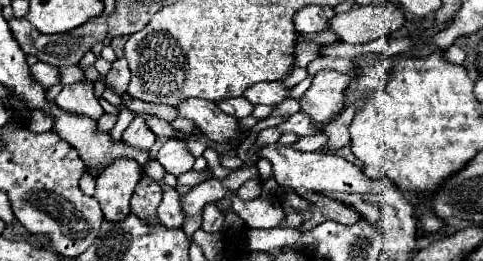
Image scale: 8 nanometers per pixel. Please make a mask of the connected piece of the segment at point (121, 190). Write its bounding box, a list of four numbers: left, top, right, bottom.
[93,159,139,221]

